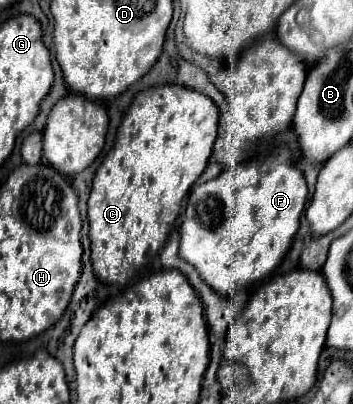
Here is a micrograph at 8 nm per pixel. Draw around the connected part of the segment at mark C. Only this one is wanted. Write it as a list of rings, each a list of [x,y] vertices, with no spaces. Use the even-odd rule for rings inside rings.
[[[176,83],[154,85],[140,91],[130,103],[118,133],[116,143],[98,167],[92,191],[88,199],[88,221],[90,221],[90,245],[92,245],[92,267],[100,281],[124,285],[130,281],[136,269],[144,267],[148,253],[156,253],[168,239],[170,227],[176,221],[180,205],[202,175],[212,153],[212,145],[218,129],[218,109],[204,93],[182,87]]]

